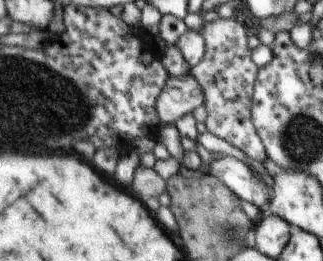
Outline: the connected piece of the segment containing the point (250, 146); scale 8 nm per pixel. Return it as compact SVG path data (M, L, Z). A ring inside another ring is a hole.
M216 18L204 22L199 34L206 44L206 54L196 67L189 70L189 74L202 90L202 106L207 114L204 121L206 131L262 163L264 148L250 120L251 97L259 68L250 59L246 32L235 18Z

